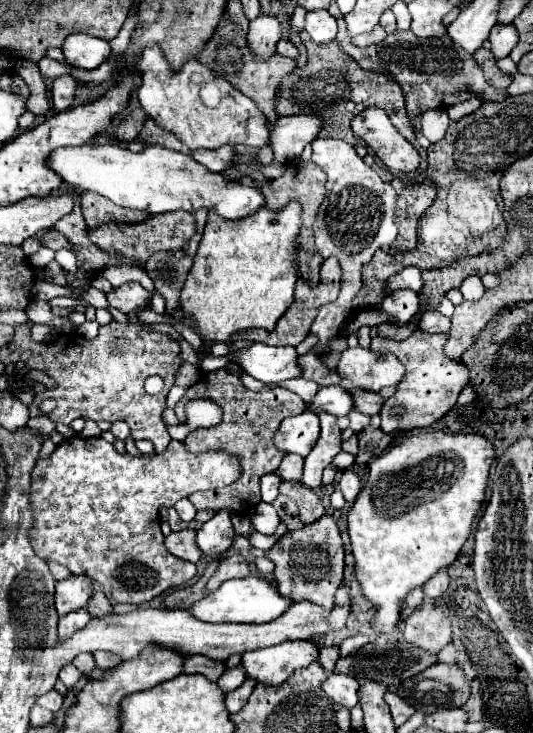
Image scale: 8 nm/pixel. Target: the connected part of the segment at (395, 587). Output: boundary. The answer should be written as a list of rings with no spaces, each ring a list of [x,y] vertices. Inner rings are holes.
[[[416,432],[404,442],[390,446],[368,466],[368,480],[346,520],[352,556],[356,560],[356,580],[364,598],[374,604],[374,618],[370,620],[370,628],[374,632],[392,636],[398,630],[400,606],[406,594],[424,586],[434,574],[446,570],[456,560],[460,548],[470,536],[472,520],[482,506],[492,460],[492,444],[478,434]]]

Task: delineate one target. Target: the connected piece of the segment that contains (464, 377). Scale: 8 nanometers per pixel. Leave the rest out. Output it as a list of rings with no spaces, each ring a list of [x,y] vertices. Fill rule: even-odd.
[[[418,330],[402,342],[388,342],[386,350],[398,356],[398,360],[406,368],[406,374],[402,382],[396,386],[396,392],[384,402],[380,410],[380,418],[382,418],[380,428],[386,434],[432,426],[456,404],[456,398],[462,392],[462,388],[468,384],[470,374],[462,362],[456,362],[444,356],[442,348],[446,340],[448,340],[448,334],[426,334]]]

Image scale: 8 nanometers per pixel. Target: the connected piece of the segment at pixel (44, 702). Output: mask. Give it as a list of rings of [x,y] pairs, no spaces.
[[[50,690],[50,692],[46,692],[44,696],[40,696],[40,698],[36,700],[36,704],[42,706],[42,708],[48,708],[48,710],[52,710],[52,712],[58,712],[60,706],[62,706],[62,696],[60,696],[56,690]]]

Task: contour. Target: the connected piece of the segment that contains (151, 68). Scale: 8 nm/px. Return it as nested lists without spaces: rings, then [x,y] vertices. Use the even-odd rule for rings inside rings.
[[[148,46],[138,54],[136,72],[140,72],[142,84],[136,90],[140,106],[144,112],[158,122],[158,126],[174,132],[190,150],[196,148],[216,148],[220,144],[246,144],[246,146],[264,146],[268,140],[268,126],[264,112],[256,106],[254,100],[244,96],[240,90],[232,88],[222,76],[216,76],[210,68],[202,66],[194,58],[188,58],[182,70],[172,70],[160,46]],[[206,84],[216,84],[220,90],[216,102],[204,102],[200,96]]]

